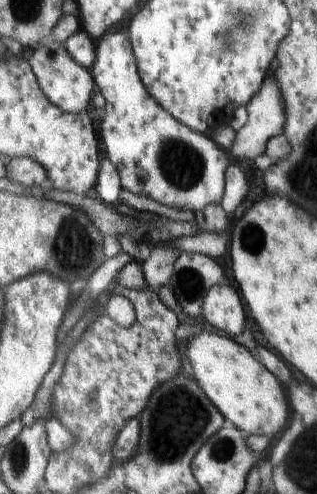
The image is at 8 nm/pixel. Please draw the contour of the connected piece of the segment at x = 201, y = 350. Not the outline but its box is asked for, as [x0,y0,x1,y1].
[186,333,289,439]

